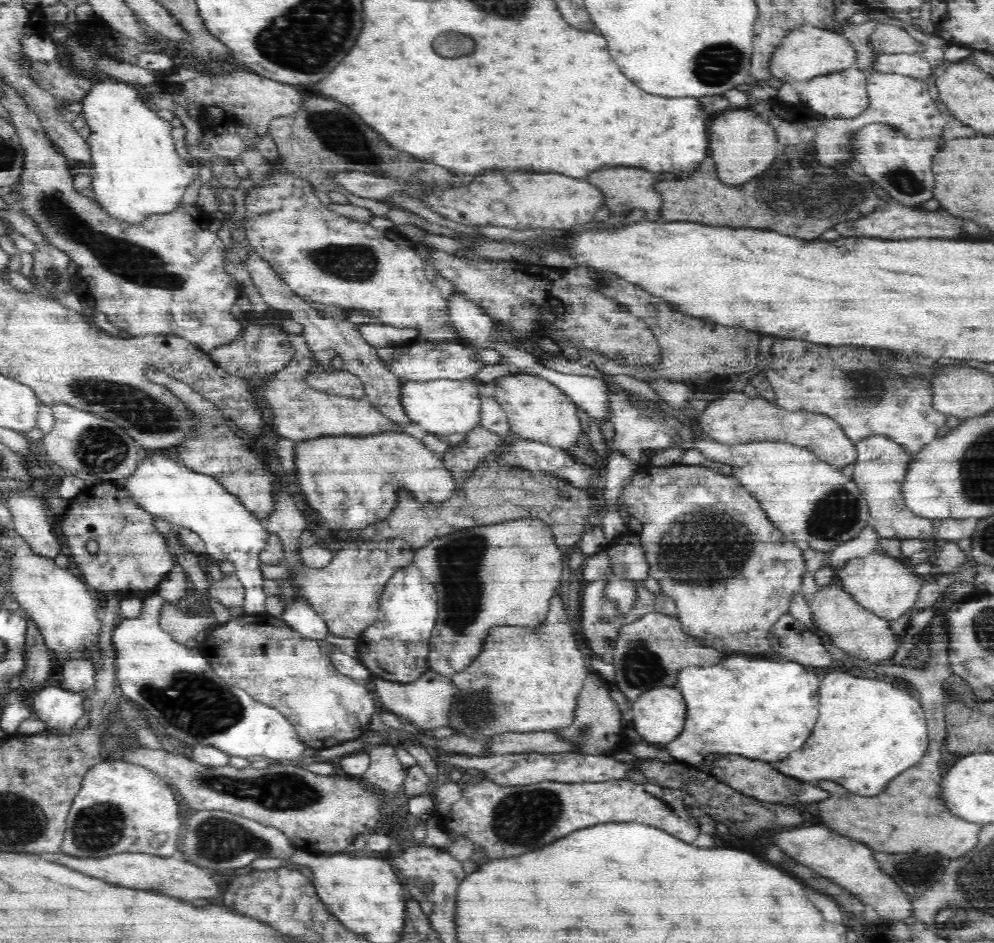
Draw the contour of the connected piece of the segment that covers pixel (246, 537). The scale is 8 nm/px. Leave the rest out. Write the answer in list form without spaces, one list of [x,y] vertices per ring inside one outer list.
[[[168,458],[144,460],[136,474],[122,482],[140,506],[164,521],[195,530],[205,542],[205,554],[212,561],[232,562],[243,588],[242,608],[246,614],[266,613],[264,576],[260,571],[260,553],[266,548],[270,531],[237,494],[232,494],[214,475],[192,472]]]

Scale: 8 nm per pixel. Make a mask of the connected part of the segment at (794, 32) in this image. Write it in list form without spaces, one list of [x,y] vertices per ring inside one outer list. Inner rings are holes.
[[[800,24],[792,28],[782,39],[780,46],[772,55],[771,69],[774,78],[779,78],[783,83],[792,83],[852,67],[855,60],[854,47],[842,32],[810,24]]]

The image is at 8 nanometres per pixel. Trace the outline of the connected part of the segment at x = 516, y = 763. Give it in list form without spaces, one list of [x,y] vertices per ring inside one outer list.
[[[558,750],[558,752],[546,752],[546,754],[538,753],[538,752],[526,752],[526,753],[510,753],[510,754],[496,754],[496,755],[483,755],[483,756],[474,756],[474,755],[468,755],[468,753],[461,752],[459,756],[456,754],[449,754],[447,757],[442,757],[441,760],[450,761],[451,763],[455,763],[457,765],[460,765],[462,767],[468,768],[468,767],[477,767],[478,769],[481,769],[482,772],[484,772],[484,778],[481,782],[484,781],[502,786],[502,787],[513,787],[513,786],[524,786],[529,784],[536,784],[542,781],[560,781],[560,782],[602,782],[602,780],[612,780],[612,778],[622,778],[622,776],[626,775],[626,772],[629,770],[630,767],[628,765],[625,765],[624,763],[620,762],[619,760],[616,760],[612,754],[584,754],[580,753],[576,750]]]

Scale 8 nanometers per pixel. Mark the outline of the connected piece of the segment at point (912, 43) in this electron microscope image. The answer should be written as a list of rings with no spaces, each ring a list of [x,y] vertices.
[[[901,21],[896,23],[880,24],[877,23],[874,32],[871,34],[869,40],[871,45],[879,53],[886,52],[910,52],[922,53],[927,46],[920,40],[913,38],[904,28],[902,28]]]

